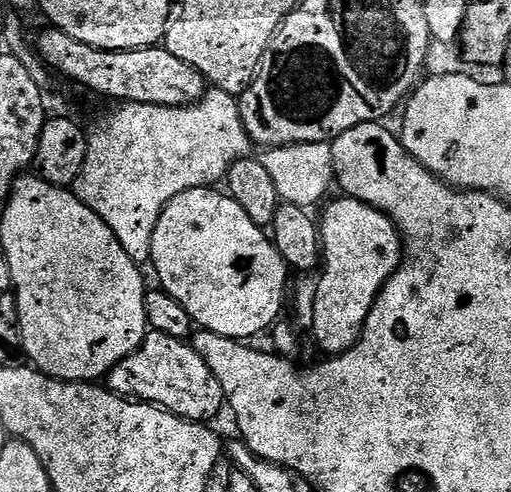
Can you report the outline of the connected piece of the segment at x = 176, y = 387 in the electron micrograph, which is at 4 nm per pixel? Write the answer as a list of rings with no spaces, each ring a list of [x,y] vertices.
[[[154,330],[147,334],[143,344],[134,353],[125,357],[125,361],[121,361],[105,376],[105,386],[114,395],[122,395],[125,399],[133,399],[140,403],[154,403],[155,406],[164,407],[166,411],[193,423],[211,421],[211,418],[225,407],[221,381],[213,377],[209,365],[205,365],[202,357],[191,348],[190,342],[174,339]]]

